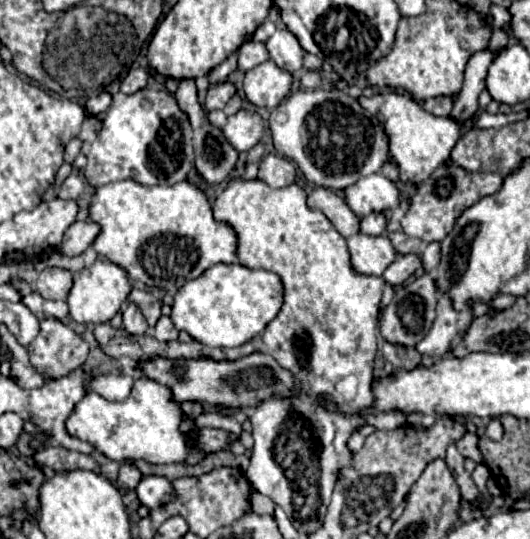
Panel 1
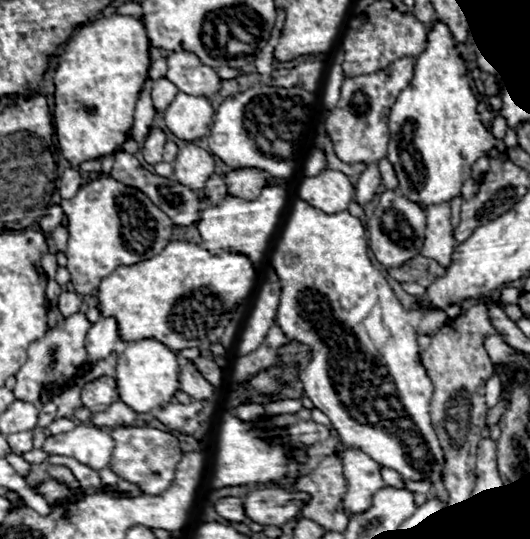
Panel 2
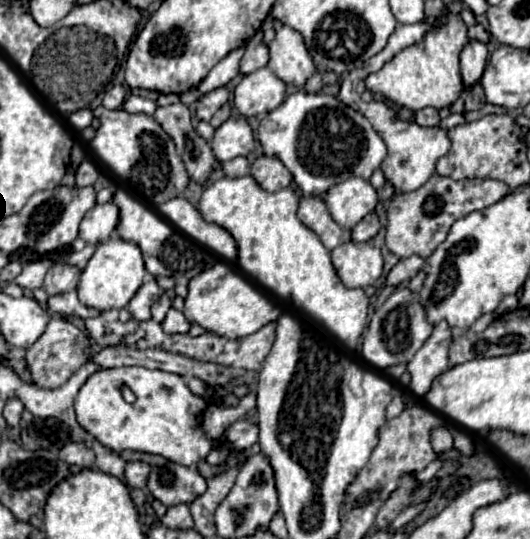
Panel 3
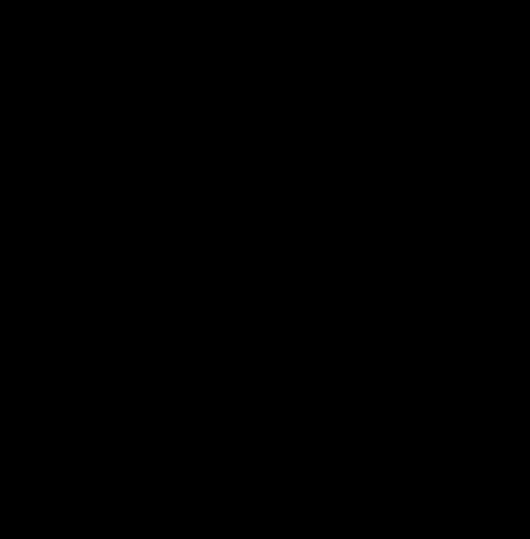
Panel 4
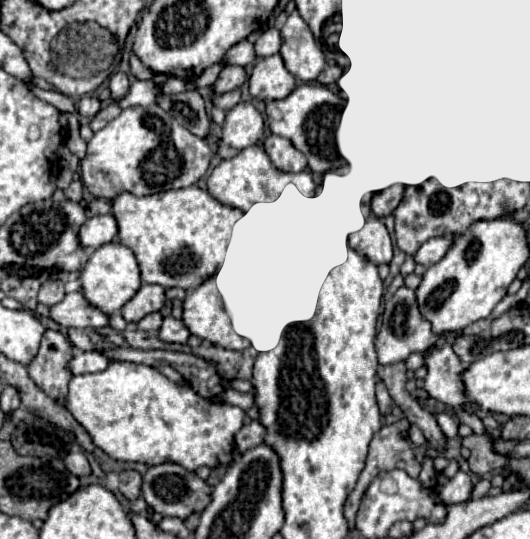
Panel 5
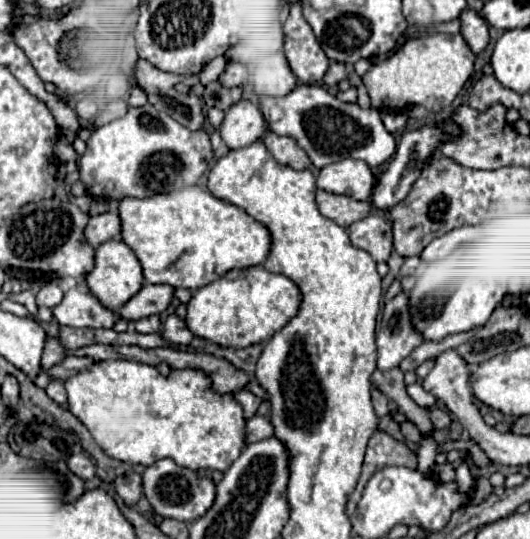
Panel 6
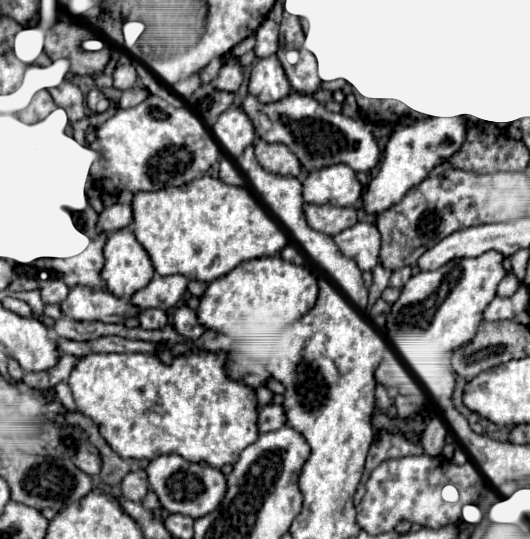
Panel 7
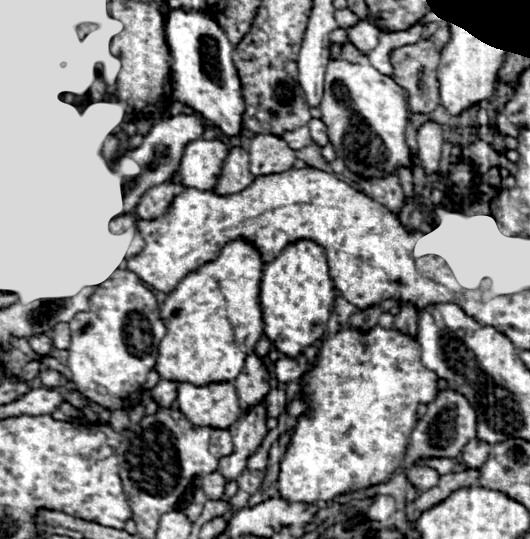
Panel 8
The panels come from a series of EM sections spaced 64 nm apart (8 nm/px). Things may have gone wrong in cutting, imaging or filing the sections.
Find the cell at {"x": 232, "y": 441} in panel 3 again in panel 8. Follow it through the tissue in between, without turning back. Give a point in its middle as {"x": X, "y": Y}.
{"x": 407, "y": 321}

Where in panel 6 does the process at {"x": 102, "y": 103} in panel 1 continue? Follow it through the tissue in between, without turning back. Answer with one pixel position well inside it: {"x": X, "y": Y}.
{"x": 87, "y": 109}

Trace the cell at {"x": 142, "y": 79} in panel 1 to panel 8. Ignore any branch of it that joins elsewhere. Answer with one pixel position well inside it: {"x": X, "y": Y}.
{"x": 42, "y": 344}

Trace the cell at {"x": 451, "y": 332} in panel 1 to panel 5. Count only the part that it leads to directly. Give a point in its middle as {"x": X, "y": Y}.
{"x": 443, "y": 383}

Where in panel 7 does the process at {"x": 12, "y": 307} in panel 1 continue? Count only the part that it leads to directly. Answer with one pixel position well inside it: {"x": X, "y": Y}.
{"x": 26, "y": 338}

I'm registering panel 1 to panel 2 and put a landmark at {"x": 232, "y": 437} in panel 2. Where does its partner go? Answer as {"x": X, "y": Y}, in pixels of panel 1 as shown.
{"x": 167, "y": 417}

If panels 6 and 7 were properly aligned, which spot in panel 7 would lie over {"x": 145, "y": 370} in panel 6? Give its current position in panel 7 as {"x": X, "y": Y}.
{"x": 152, "y": 364}

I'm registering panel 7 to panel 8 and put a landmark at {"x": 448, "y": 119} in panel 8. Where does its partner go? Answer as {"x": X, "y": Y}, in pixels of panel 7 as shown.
{"x": 461, "y": 394}

